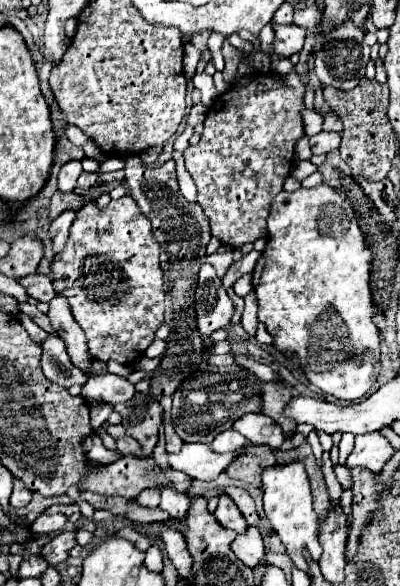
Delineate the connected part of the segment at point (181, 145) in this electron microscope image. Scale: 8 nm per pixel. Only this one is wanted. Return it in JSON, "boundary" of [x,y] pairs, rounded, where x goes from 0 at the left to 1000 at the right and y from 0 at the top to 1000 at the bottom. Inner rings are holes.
{"boundary":[[[465,215],[460,225],[438,239],[433,253],[438,258],[460,261],[473,251],[473,237],[485,229],[485,218]]]}

